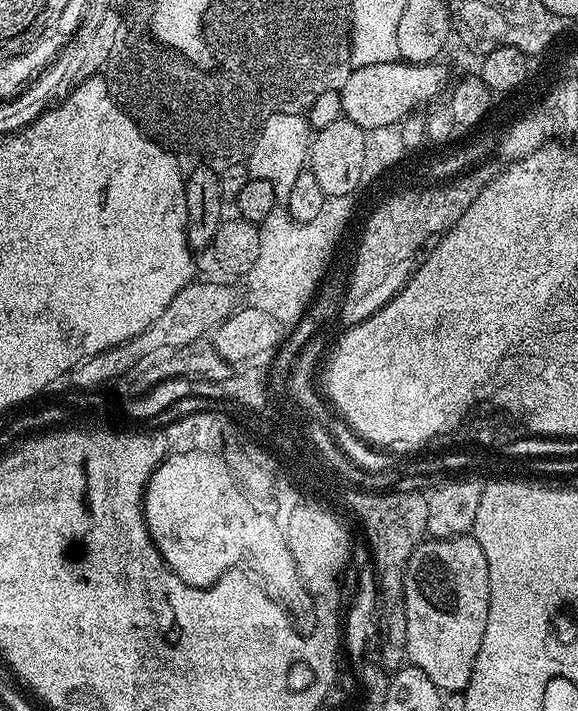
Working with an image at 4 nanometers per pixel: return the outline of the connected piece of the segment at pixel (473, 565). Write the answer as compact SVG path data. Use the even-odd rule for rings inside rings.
M475 535L455 536L453 540L425 539L424 543L416 547L414 554L410 554L407 569L404 571L407 663L422 670L442 693L463 693L468 687L476 655L482 646L482 634L486 630L489 606L488 563Z

